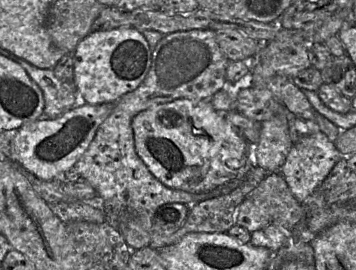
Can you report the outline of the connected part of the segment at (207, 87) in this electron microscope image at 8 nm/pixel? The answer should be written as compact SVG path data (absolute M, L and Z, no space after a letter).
M194 29L174 32L164 35L157 43L152 50L151 67L144 81L114 104L111 114L99 126L88 149L74 166L85 182L89 183L103 199L105 221L109 225L120 231L121 225L129 218L140 218L142 227L150 233L154 214L160 206L168 203L182 203L190 207L194 204L194 194L167 187L149 171L136 153L131 123L138 113L156 105L170 103L177 99L210 99L215 93L228 87L225 79L228 63L229 60L221 52L213 30Z

